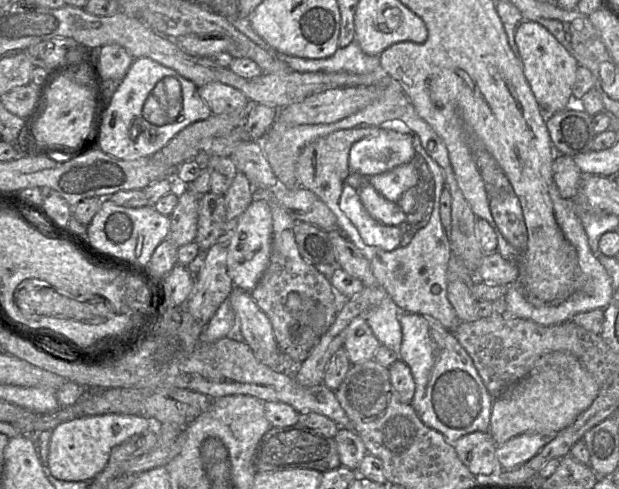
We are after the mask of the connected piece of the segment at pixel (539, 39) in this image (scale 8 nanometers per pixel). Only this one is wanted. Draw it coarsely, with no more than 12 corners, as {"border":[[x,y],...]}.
{"border":[[538,22],[515,42],[542,110],[573,102],[578,61]]}

